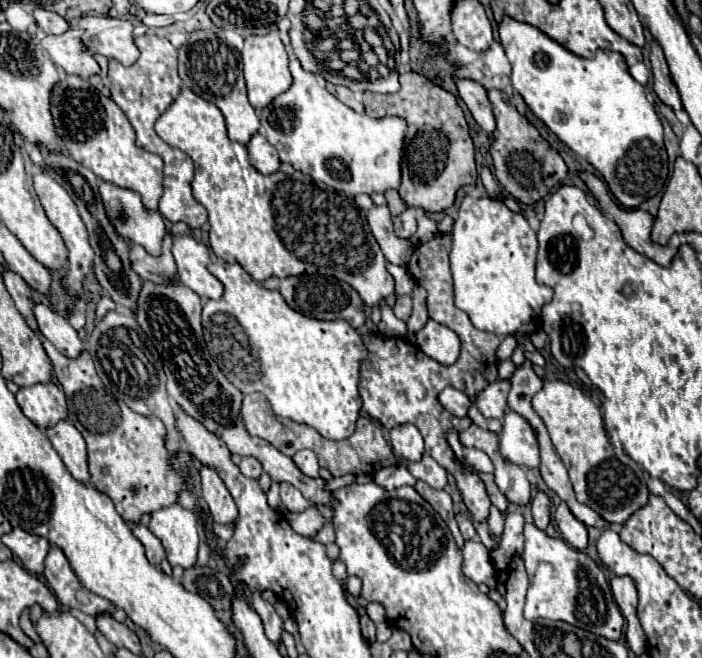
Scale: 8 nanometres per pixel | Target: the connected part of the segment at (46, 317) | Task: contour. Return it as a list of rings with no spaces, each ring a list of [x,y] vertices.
[[[43,303],[33,305],[33,317],[43,337],[51,341],[57,351],[61,351],[67,357],[77,357],[81,353],[83,341],[79,339],[77,331],[71,327],[71,323],[65,317],[61,317]]]

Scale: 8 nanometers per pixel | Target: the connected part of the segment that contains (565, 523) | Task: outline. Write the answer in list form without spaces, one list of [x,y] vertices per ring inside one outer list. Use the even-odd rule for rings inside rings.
[[[563,501],[555,511],[555,523],[563,535],[563,539],[573,545],[575,549],[583,551],[587,547],[587,527],[573,517],[573,513],[567,509],[567,503]]]

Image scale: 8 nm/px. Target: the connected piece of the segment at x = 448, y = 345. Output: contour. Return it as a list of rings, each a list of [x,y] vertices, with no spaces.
[[[429,319],[427,325],[419,333],[415,333],[415,341],[425,355],[443,365],[451,365],[459,357],[461,341],[457,333],[433,319]]]

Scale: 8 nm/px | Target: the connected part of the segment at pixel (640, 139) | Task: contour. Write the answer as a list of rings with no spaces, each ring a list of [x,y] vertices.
[[[505,17],[499,25],[501,45],[512,65],[511,82],[521,93],[529,109],[579,157],[587,159],[605,179],[611,193],[623,207],[637,207],[643,201],[655,197],[669,177],[667,151],[663,145],[663,125],[647,101],[643,85],[639,85],[627,71],[627,63],[621,53],[599,49],[593,59],[583,59],[561,47],[543,31],[529,23]]]

